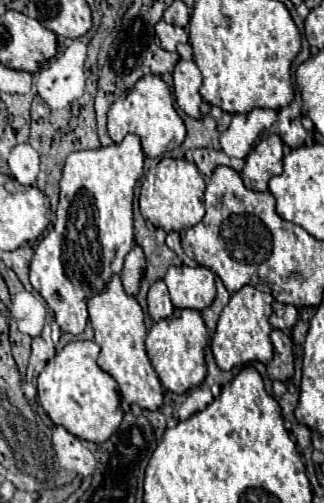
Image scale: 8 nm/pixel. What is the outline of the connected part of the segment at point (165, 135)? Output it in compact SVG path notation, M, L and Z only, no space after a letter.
M144 75L134 87L130 87L122 97L118 97L108 111L108 135L114 143L120 143L128 133L134 133L142 141L146 157L160 157L174 147L182 145L186 137L186 127L174 109L168 85L158 75Z

